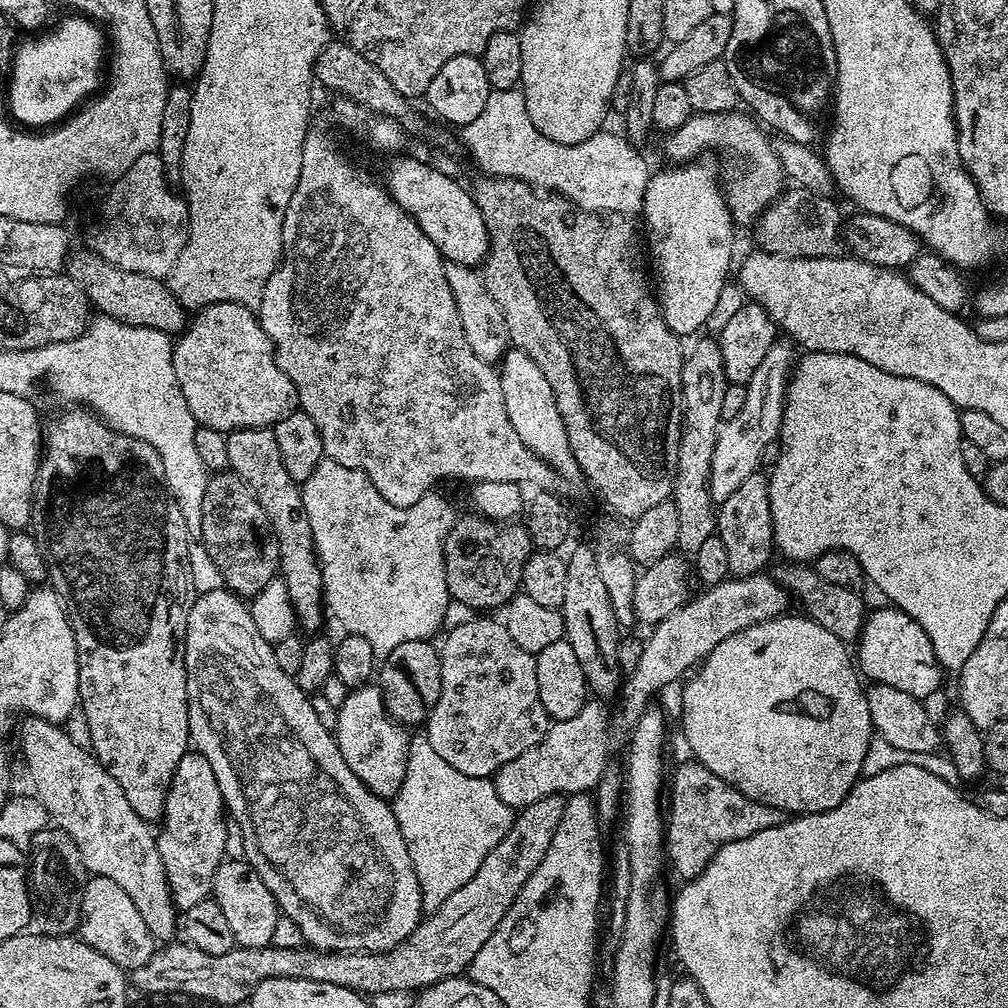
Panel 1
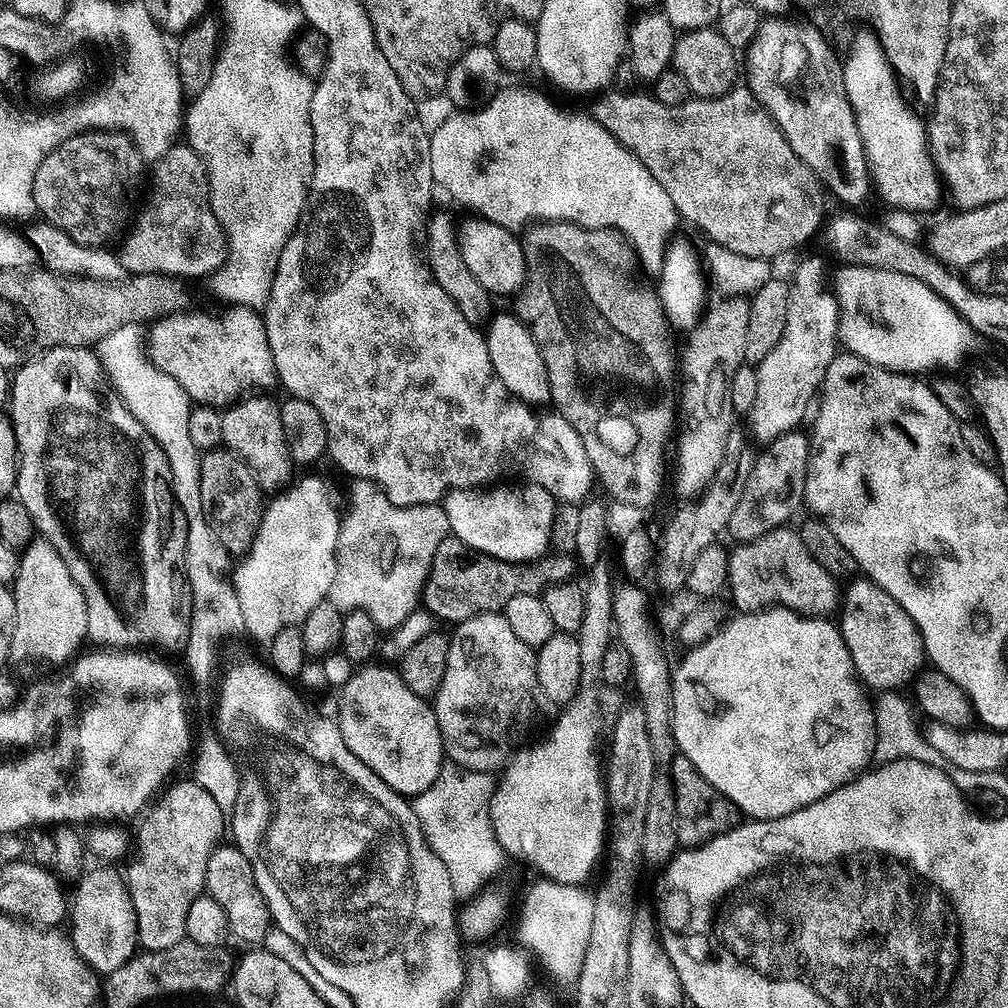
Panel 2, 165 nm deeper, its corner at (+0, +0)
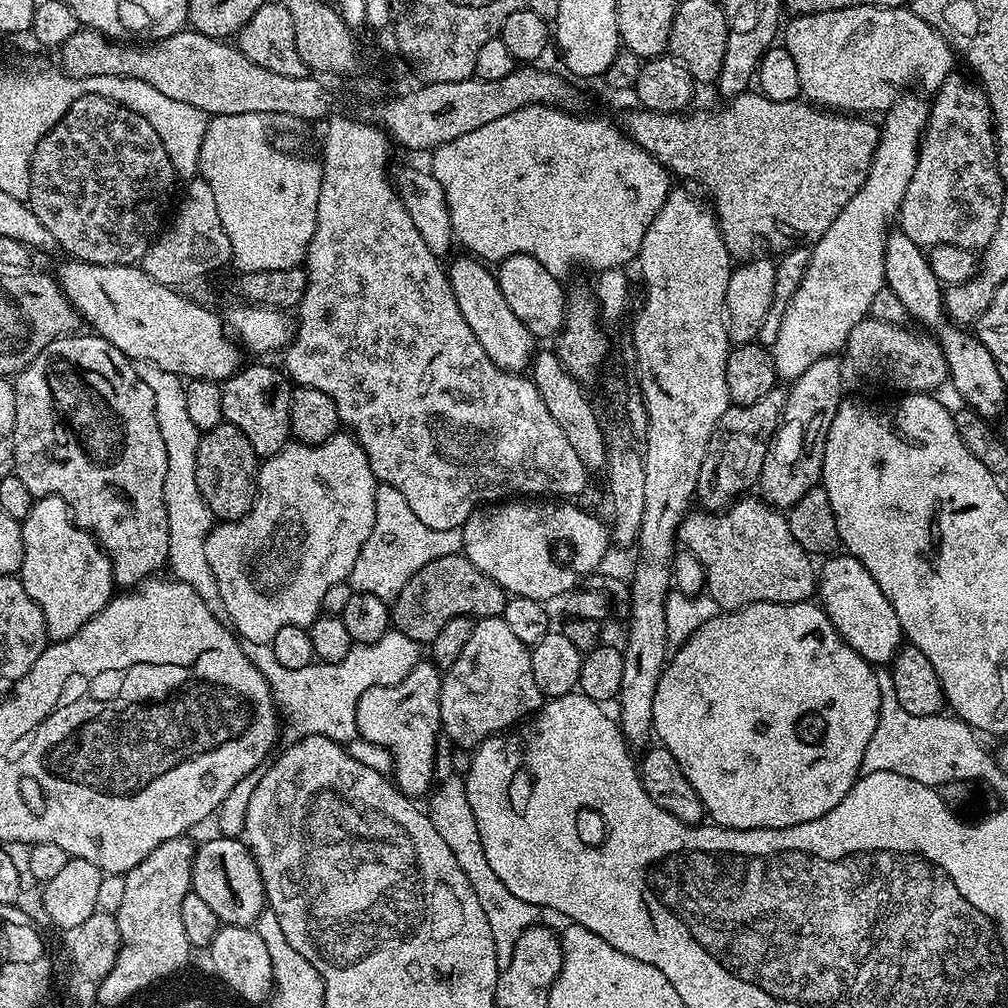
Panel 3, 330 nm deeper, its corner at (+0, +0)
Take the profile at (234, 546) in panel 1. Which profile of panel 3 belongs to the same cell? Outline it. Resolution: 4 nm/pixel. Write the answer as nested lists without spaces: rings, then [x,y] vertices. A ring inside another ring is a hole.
[[[225,422],[201,435],[196,459],[198,490],[217,521],[240,520],[250,511],[256,500],[257,475],[256,451],[238,426]]]

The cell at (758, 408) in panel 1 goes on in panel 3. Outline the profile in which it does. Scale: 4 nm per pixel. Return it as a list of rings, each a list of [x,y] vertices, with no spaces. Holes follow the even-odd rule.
[[[901,94],[892,107],[883,113],[884,124],[879,125],[880,141],[864,185],[846,202],[830,226],[811,245],[808,269],[782,318],[782,330],[770,351],[777,377],[791,382],[798,379],[814,362],[836,356],[847,345],[850,330],[869,315],[874,294],[885,287],[884,243],[888,241],[888,219],[899,217],[902,198],[914,166],[918,166],[920,141],[928,125],[927,99]]]

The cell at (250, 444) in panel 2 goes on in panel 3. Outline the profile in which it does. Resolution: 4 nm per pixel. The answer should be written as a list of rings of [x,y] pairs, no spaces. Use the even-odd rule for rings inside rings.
[[[252,364],[241,367],[228,380],[222,384],[222,414],[227,423],[238,426],[242,434],[246,434],[246,439],[250,441],[250,446],[254,446],[257,457],[267,458],[278,454],[284,445],[289,443],[292,436],[290,426],[290,406],[292,405],[292,389],[289,377],[285,375],[279,367],[271,368],[268,364]]]

